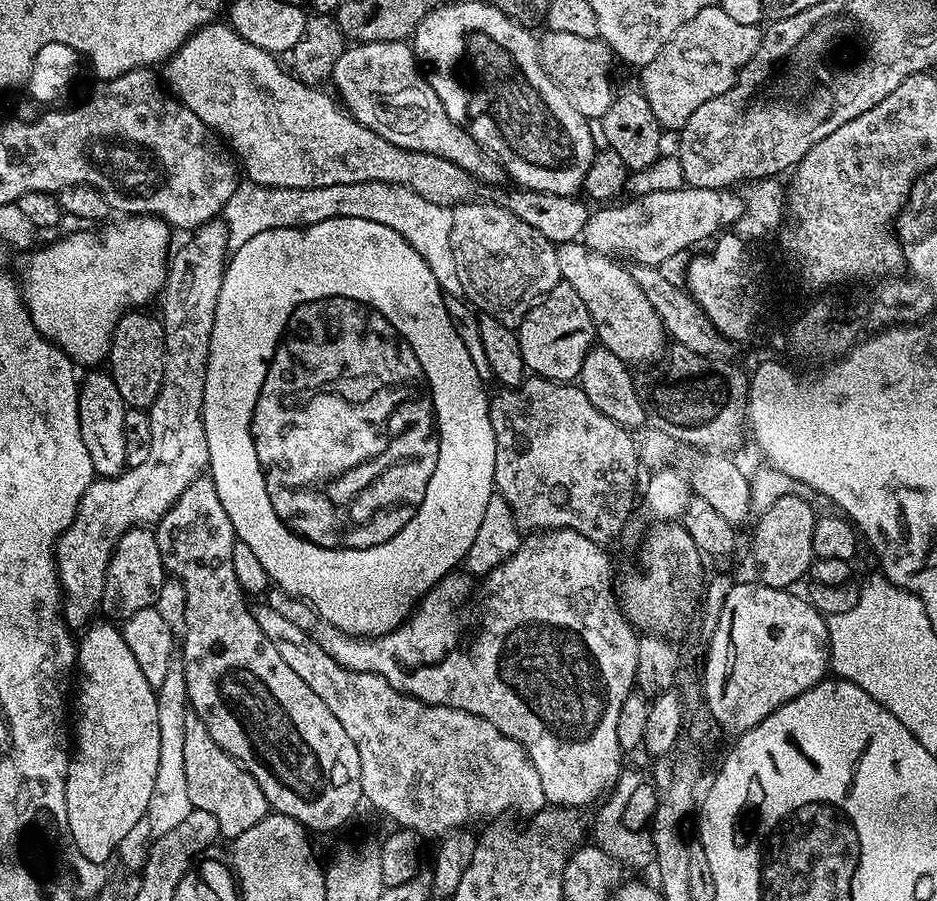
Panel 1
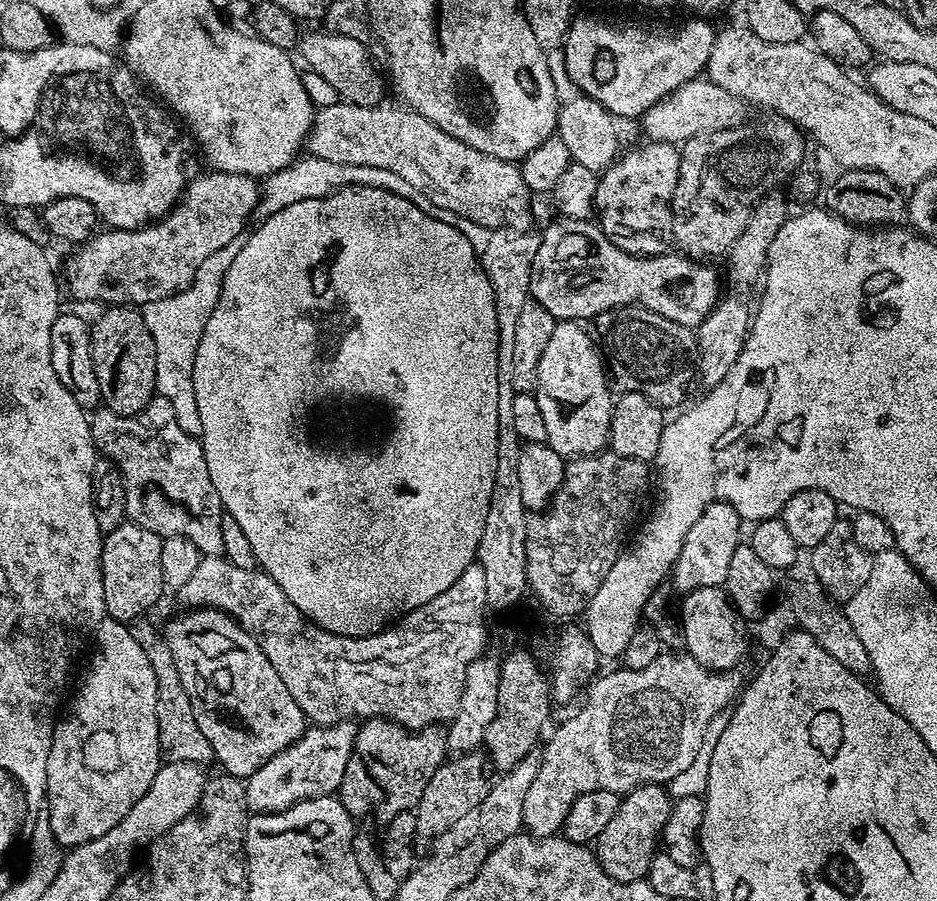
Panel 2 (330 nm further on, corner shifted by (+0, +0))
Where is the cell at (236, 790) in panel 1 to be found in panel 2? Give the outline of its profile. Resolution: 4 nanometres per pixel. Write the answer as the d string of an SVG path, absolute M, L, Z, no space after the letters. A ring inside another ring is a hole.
M148 618L134 620L131 621L130 627L138 646L142 646L146 658L150 658L150 667L154 669L160 755L169 764L190 762L201 766L208 766L208 763L211 765L214 760L212 747L210 742L206 742L206 734L198 730L194 706L190 706L190 694L186 694L186 686L182 686L178 666L174 666L174 654L170 654L170 646L164 641L163 631L159 627L155 628L150 621Z

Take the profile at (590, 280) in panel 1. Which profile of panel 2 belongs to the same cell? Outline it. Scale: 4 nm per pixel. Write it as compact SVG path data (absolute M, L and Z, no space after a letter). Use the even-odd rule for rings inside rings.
M339 102L325 108L317 107L312 117L312 128L308 131L307 151L318 158L326 158L326 162L350 162L350 166L378 166L382 170L390 170L392 173L400 175L405 182L410 182L410 186L414 186L414 190L418 190L418 194L426 194L426 198L430 198L430 202L436 204L442 213L449 214L449 212L453 212L461 221L467 221L472 226L481 224L484 230L495 230L501 226L507 226L513 230L524 230L529 227L528 199L530 199L530 193L519 167L513 161L494 158L490 154L482 154L482 150L474 150L474 146L466 146L466 142L458 142L450 134L446 134L441 128L434 126L434 122L422 118L418 113L409 110L407 107L384 107L358 106L357 104L349 104L347 102Z

